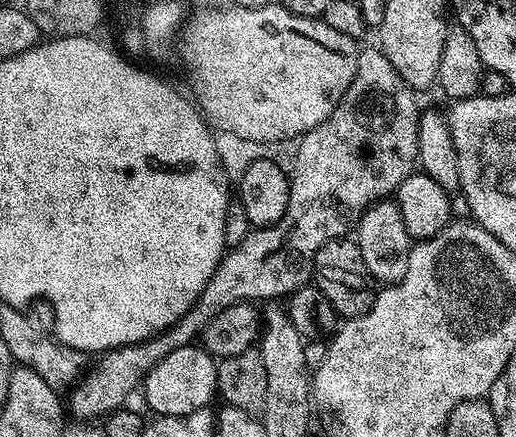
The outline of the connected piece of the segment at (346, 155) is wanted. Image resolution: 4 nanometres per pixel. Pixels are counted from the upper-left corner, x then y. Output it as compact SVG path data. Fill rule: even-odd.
M363 46L358 52L358 64L356 65L356 77L352 85L344 93L344 97L332 109L332 113L320 125L312 128L307 135L303 135L297 142L298 153L294 159L294 169L289 172L290 196L288 197L288 209L280 221L276 221L270 227L259 227L251 230L240 245L229 248L223 254L218 268L212 273L208 285L200 293L200 297L176 321L165 331L139 343L129 343L123 347L115 347L97 356L98 364L91 366L73 384L74 392L68 399L68 411L78 419L98 419L119 410L122 403L134 390L143 386L146 374L168 353L176 353L176 349L189 347L195 342L194 339L205 332L206 326L224 309L228 309L234 303L247 301L278 301L283 297L289 297L301 287L311 282L314 273L314 258L324 245L333 239L341 239L351 234L352 228L357 224L359 217L368 210L373 203L377 203L387 197L393 196L409 175L415 174L418 163L418 117L420 106L414 100L415 88L409 87L402 80L400 73L388 61L388 57L377 46Z

